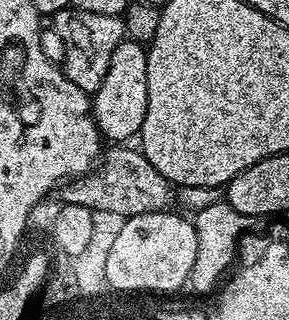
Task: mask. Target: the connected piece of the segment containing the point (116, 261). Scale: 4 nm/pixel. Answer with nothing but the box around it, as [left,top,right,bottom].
[102,211,198,294]

